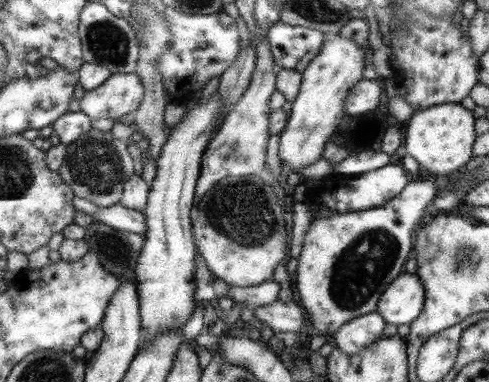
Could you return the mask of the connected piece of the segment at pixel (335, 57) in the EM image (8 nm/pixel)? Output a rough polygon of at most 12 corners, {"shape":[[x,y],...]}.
{"shape":[[339,35],[301,73],[281,132],[291,172],[312,165],[347,115],[366,53]]}

